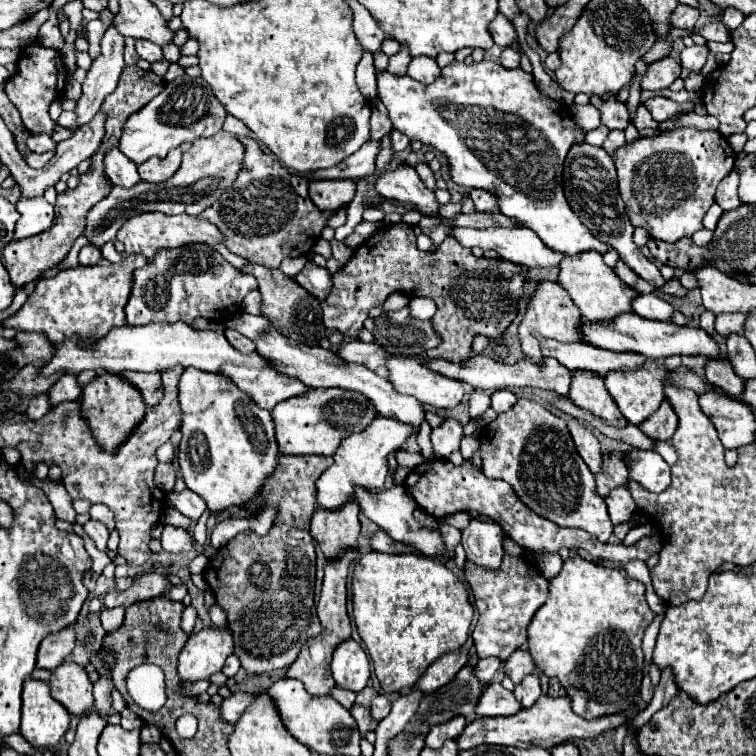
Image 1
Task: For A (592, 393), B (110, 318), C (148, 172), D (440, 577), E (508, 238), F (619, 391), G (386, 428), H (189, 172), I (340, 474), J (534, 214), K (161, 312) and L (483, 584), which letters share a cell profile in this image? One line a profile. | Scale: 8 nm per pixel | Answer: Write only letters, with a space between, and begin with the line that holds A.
A
B
C
D
E
F
G I
H
J
K
L

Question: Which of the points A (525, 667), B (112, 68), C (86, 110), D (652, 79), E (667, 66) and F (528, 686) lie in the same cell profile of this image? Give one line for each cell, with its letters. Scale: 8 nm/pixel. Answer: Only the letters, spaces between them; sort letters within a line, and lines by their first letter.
A
B C
D E
F

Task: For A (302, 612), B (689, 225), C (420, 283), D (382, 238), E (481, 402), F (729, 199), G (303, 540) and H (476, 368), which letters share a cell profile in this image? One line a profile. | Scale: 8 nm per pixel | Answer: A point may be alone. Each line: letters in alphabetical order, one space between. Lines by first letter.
A G
B
C D
E
F
H

